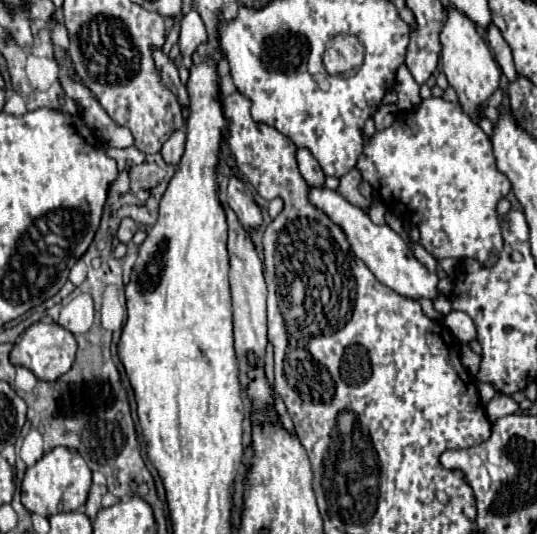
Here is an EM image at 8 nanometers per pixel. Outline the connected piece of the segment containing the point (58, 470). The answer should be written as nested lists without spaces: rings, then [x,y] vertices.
[[[57,446],[51,452],[47,452],[35,466],[27,468],[21,482],[21,502],[29,512],[49,518],[57,512],[79,510],[87,500],[89,486],[91,486],[91,470],[79,456],[79,452]]]

